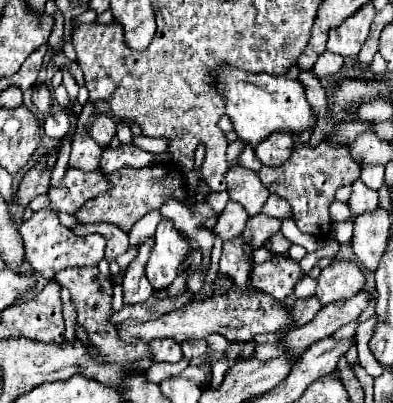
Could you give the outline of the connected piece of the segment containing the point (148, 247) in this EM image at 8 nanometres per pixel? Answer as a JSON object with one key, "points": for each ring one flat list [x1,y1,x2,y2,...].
{"points":[[147,237,137,249,137,257,129,263,123,279,125,303,141,303,153,295,153,287,145,275,145,263,149,261,153,247,155,247,155,237]]}

